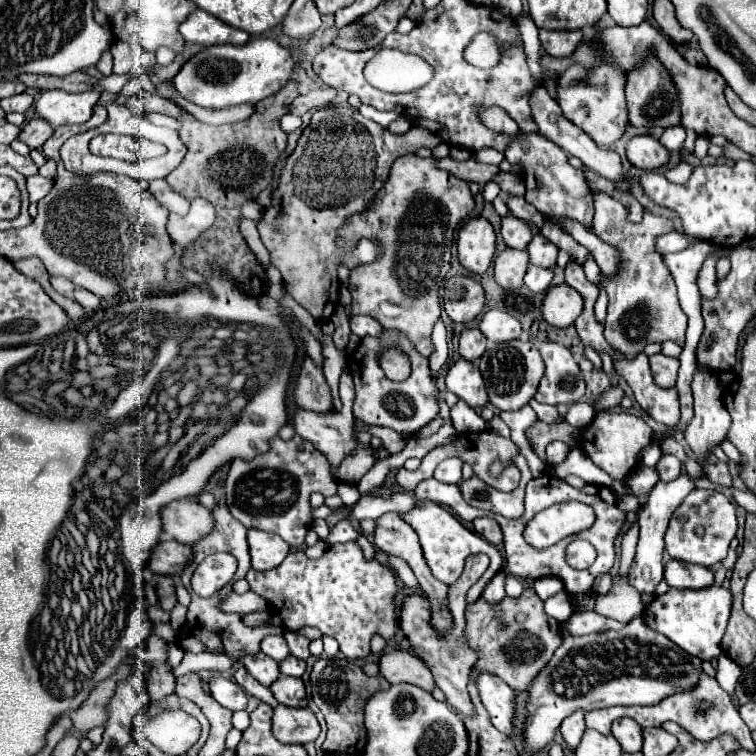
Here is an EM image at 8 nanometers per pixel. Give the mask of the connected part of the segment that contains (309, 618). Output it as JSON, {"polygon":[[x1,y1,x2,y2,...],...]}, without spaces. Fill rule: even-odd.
{"polygon":[[357,540,329,546,319,560,309,560,303,550,289,552,281,566,267,572,249,570,245,580,249,582,251,592,269,602,269,610,275,616,281,616,285,626,291,630,303,626,319,628,325,636,339,642,341,652,349,660,367,658,371,654,369,644,375,634,391,642,399,632,395,604,395,596,399,592,397,576,389,566,383,566,375,558,367,560]]}

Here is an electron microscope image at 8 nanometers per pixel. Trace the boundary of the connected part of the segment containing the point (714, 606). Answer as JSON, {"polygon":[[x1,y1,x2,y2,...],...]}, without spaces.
{"polygon":[[709,586,707,590,675,590,669,588,667,594,657,596,649,606,647,606,647,616,645,622,665,634,671,642,675,642,679,648,689,652,691,656,697,656,701,660,713,660,721,654,719,642,723,638,729,612,731,612,731,602,733,596,727,588,723,586]]}

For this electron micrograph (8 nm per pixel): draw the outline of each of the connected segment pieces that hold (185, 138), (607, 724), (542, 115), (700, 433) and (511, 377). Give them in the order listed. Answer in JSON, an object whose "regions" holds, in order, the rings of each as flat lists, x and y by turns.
{"regions":[[[289,82,283,90,279,90,279,94,259,102,257,112,249,120,243,120,239,124,209,126,199,122,195,116,191,116,189,112,183,112,177,104,161,96,151,96,145,90,139,92,139,98,149,112,173,116,181,122,179,138,187,146,187,156,183,164,167,176,167,182,175,192,179,192,185,198,193,198,193,196,207,198,217,212,217,218,211,230,205,230,189,248,183,250,181,264,197,272,207,272,209,264,219,264,251,296,265,294,267,276,239,232,241,206,247,200,255,200,257,194,271,184,273,166,287,144,287,134,279,128,279,120,283,114,287,114,287,106,295,96,297,96,297,86]],[[705,672,699,676,699,682,697,682,697,686,693,690,687,690,687,692,675,694,671,698,665,698,655,706,615,706,615,708,591,710,591,712,585,712,585,722,587,722,587,728,593,728,593,730,597,730,601,734,609,734,613,720,617,720,621,716,633,718,641,728,661,726,663,722,671,720,671,722,677,722,681,728,685,728,693,738,697,738,701,742,709,742,709,740,713,740,713,738,717,738,721,734,731,734,731,736,735,736,739,740,739,744,745,750,751,750,751,752,755,750,751,732,747,730,747,724,741,720,737,708,731,704,729,694,717,684,717,680,713,676,709,676]],[[541,86,537,88,535,92,531,92,531,116,535,118,535,124,539,126,539,132,543,136,547,136,551,142,555,142,557,146,561,146,567,154,571,156,577,156,587,168,593,168,599,176,611,180,611,182,617,182,617,180,623,180,623,170,621,170,621,158,617,152,613,150,603,150,599,148,583,130,579,130,573,122,567,122,567,118,563,118,563,112,559,108,559,104,549,96,549,92]],[[697,364,695,374,693,374,693,382,691,382,691,390,693,390,693,402,695,402,695,416,685,430,685,440,687,440,687,444,693,444,695,454,705,456,713,446,719,446,725,440,731,418,729,418,729,412,721,400,723,392,721,392,717,374,711,374,711,370,703,370,703,366]],[[511,340,511,342,489,346,485,354,479,358,477,366,485,378,489,402,499,410,519,410,525,404,529,404,545,372,545,366,537,348,531,342,523,342,523,340]]]}

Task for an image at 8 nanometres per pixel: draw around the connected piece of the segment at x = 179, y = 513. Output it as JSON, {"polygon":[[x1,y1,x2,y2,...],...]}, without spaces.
{"polygon":[[175,500,163,512,163,530,177,542,193,546,199,538,205,538,213,530,211,510,201,506,197,500]]}

